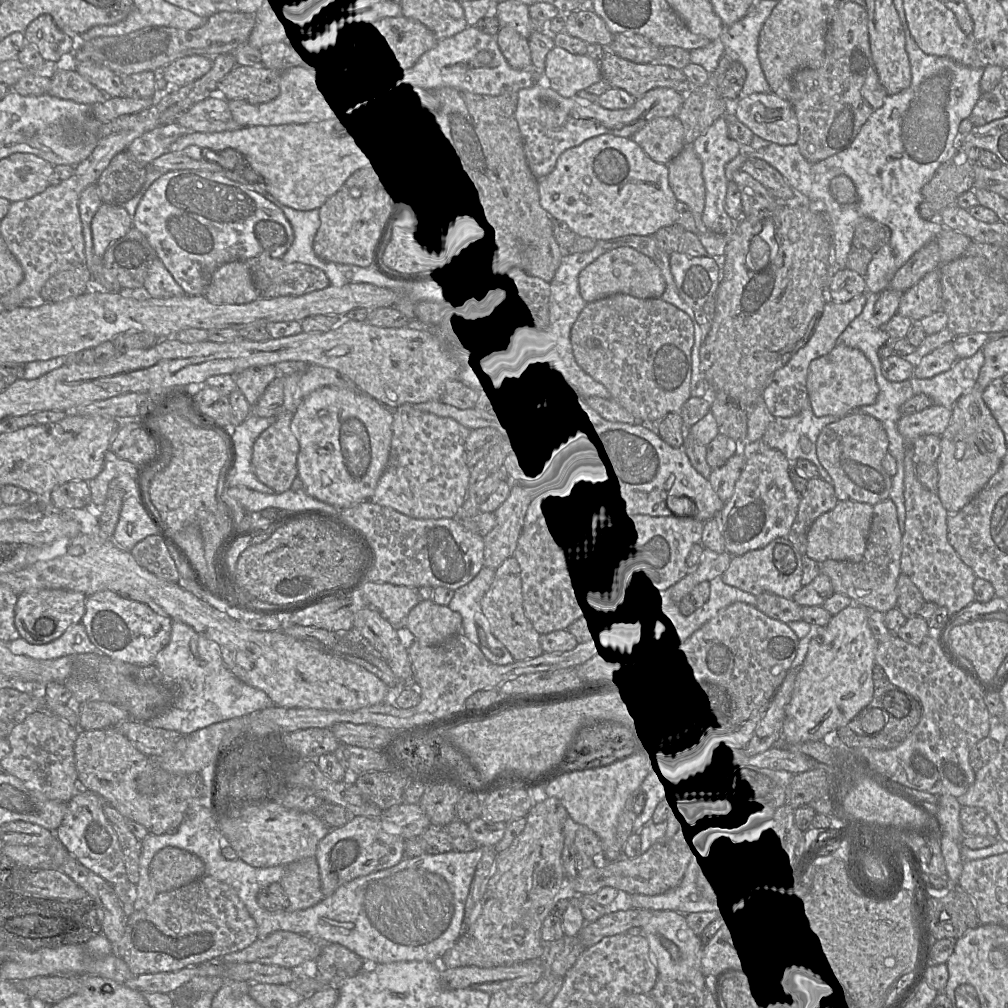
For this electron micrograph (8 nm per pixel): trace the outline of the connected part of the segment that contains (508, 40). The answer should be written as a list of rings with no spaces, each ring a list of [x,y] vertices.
[[[501,26],[496,41],[502,55],[513,69],[522,70],[532,65],[528,40],[513,28]]]

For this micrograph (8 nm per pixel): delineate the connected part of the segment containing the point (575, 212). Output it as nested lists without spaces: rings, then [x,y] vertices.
[[[604,134],[585,140],[579,146],[564,151],[557,159],[554,169],[546,177],[537,182],[540,205],[549,216],[565,223],[576,236],[587,237],[594,241],[612,240],[630,235],[653,236],[659,229],[673,225],[678,221],[678,213],[676,210],[678,201],[669,186],[668,166],[650,159],[642,148],[631,138]]]

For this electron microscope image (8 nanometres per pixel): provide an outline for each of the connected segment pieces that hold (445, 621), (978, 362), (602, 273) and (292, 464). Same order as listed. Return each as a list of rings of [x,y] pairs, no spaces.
[[[422,600],[405,618],[405,627],[422,645],[442,644],[462,632],[462,616],[433,600]]]
[[[980,349],[972,357],[958,359],[946,372],[929,379],[910,379],[915,395],[925,394],[934,405],[953,409],[958,399],[975,386],[984,365],[984,353]]]
[[[619,247],[605,252],[585,267],[578,276],[578,288],[586,304],[616,294],[638,299],[660,298],[665,291],[665,279],[649,257],[631,247]]]
[[[283,408],[275,422],[260,434],[253,446],[252,470],[257,479],[280,494],[291,489],[297,472],[299,441],[292,427],[294,414]]]

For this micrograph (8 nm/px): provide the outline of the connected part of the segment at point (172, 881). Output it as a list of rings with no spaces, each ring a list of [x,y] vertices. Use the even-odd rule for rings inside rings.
[[[171,846],[160,849],[149,867],[151,884],[158,893],[182,887],[203,875],[205,864],[200,857]]]

